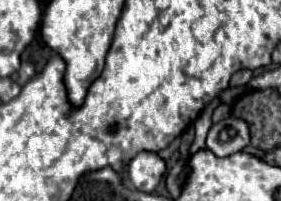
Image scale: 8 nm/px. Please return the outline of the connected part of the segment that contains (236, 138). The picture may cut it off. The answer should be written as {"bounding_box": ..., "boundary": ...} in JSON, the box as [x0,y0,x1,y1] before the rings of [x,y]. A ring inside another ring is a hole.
{"bounding_box":[206,117,250,157],"boundary":[[[226,117],[220,123],[214,123],[206,139],[206,147],[218,157],[238,153],[248,143],[250,143],[250,125],[238,117]]]}

